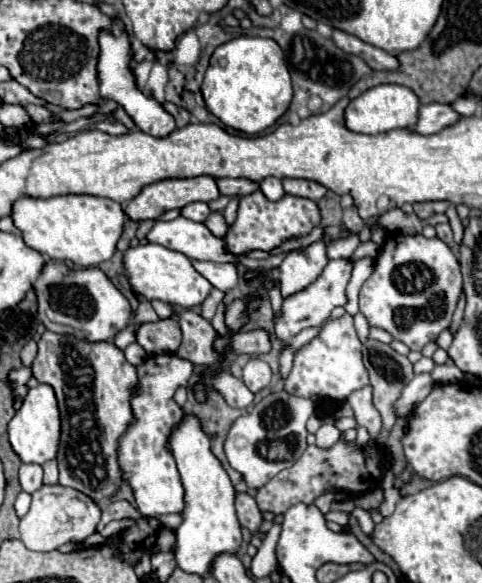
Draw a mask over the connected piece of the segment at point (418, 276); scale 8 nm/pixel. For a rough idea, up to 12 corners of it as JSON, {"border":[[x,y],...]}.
{"border":[[391,233],[359,309],[421,351],[449,329],[459,261]]}

